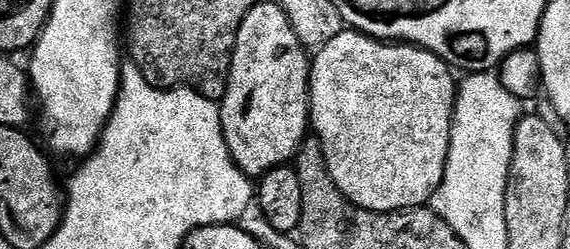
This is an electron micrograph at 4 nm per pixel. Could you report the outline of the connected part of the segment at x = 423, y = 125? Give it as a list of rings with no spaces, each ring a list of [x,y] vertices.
[[[345,29],[333,41],[323,44],[314,52],[311,59],[311,105],[309,108],[309,127],[314,138],[323,146],[325,161],[337,189],[353,205],[370,211],[404,211],[414,207],[428,206],[439,192],[441,181],[445,177],[445,165],[449,157],[451,144],[451,122],[455,116],[455,96],[457,94],[457,79],[454,79],[452,68],[444,59],[439,59],[433,53],[422,47],[375,39],[372,35],[362,35],[354,29]]]

